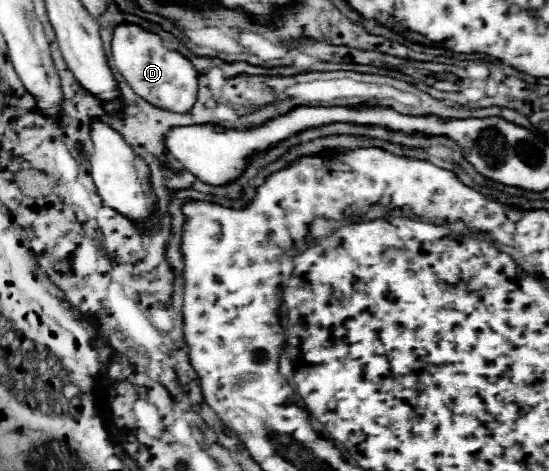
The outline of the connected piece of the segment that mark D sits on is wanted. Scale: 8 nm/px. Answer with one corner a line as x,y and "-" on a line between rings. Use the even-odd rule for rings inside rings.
118,24
112,34
112,58
130,88
146,102
178,114
184,114
194,106
198,92
196,68
186,56
166,48
158,34
148,32
138,24

